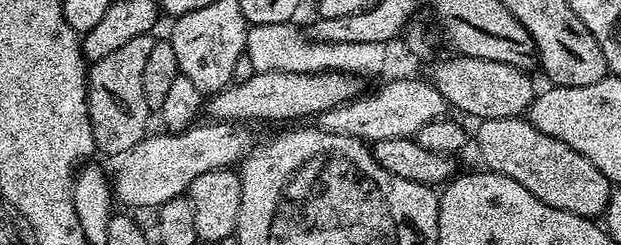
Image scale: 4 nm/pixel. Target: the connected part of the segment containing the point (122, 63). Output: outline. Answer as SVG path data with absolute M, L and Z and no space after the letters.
M152 35L131 38L88 69L89 117L98 153L106 152L112 158L120 158L147 135L145 127L149 124L151 109L147 106L147 98L143 98L143 66L153 42Z

